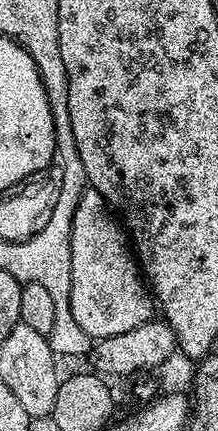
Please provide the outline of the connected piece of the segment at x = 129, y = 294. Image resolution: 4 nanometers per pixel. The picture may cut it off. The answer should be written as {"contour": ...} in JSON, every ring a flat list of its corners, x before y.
{"contour":[[85,188,74,210,70,230,70,310,78,326,89,334,134,330,134,326,153,319,152,304,154,308,150,289,121,221,110,211,106,198,98,190]]}

